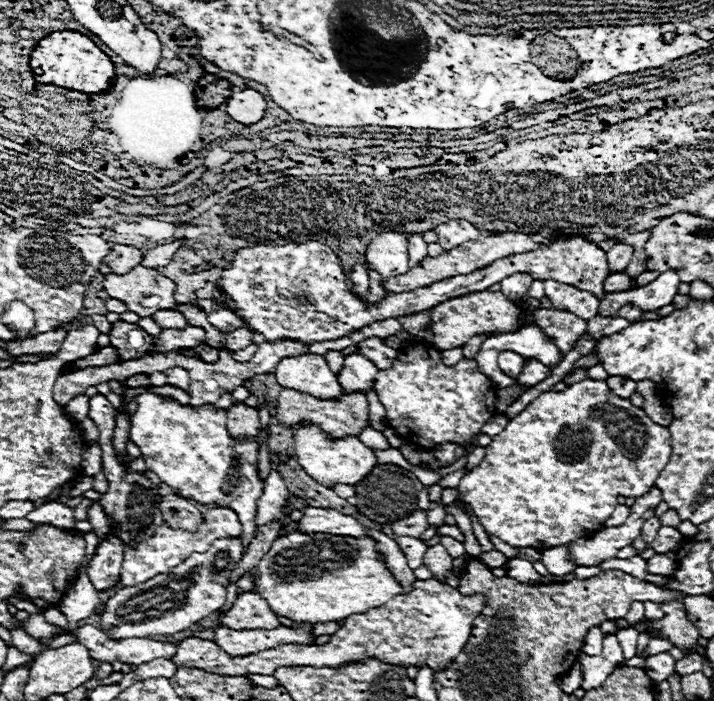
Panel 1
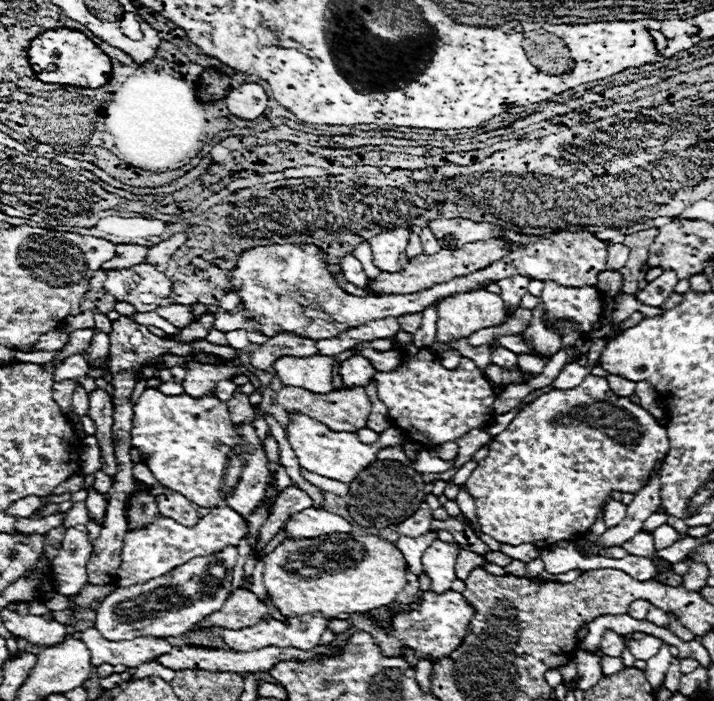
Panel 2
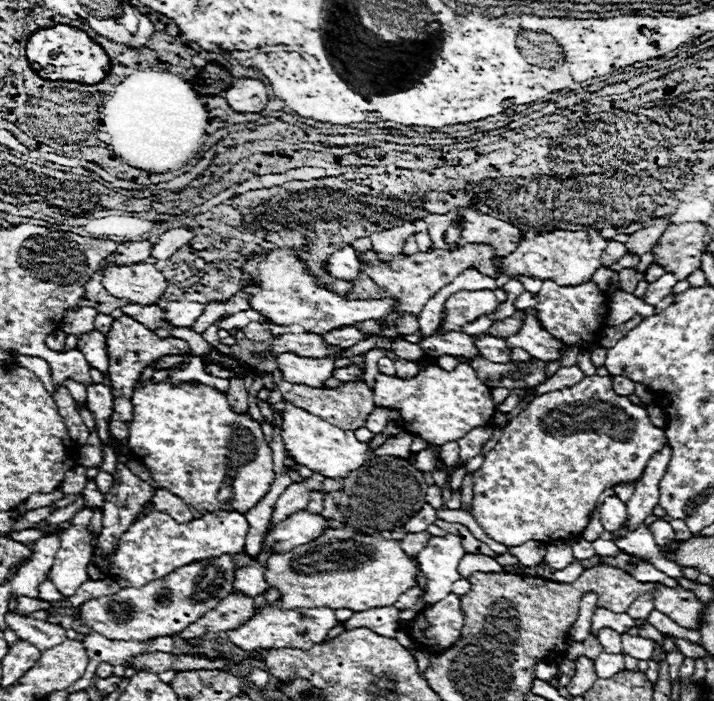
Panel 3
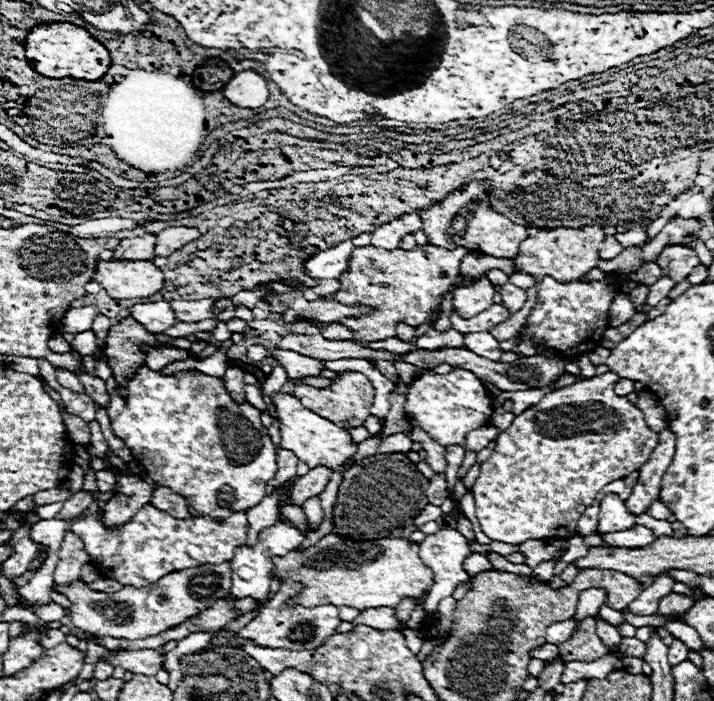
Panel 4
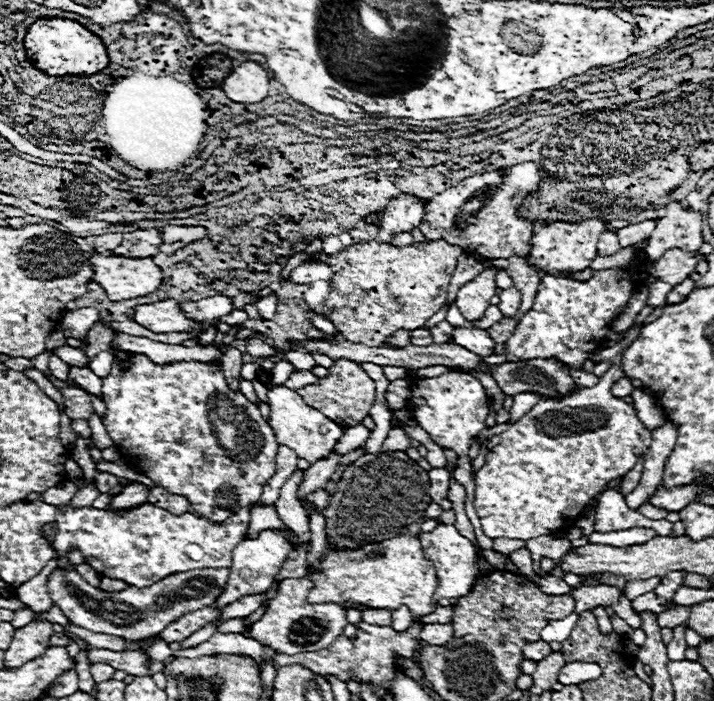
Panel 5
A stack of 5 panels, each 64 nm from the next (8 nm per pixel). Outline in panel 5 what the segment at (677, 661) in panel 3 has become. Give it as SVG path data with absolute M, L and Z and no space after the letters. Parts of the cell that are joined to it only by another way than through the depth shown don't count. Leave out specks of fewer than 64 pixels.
M680 624L674 628L674 638L668 644L668 658L670 660L680 660L684 658L684 650L686 650L686 642L684 642L684 632L686 632L688 624Z

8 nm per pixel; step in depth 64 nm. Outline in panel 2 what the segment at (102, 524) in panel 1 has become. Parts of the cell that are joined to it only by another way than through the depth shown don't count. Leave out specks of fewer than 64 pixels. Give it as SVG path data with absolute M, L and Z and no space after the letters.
M92 486L88 488L88 498L86 498L86 508L92 520L96 520L98 524L102 524L104 514L106 514L106 500L102 494L98 494Z

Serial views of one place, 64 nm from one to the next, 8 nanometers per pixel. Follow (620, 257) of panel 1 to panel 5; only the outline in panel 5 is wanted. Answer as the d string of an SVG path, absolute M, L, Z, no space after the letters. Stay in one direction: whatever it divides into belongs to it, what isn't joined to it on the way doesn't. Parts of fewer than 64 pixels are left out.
M604 230L604 234L600 236L600 242L598 242L598 254L608 256L608 254L614 254L618 250L620 250L620 242L618 242L616 234Z

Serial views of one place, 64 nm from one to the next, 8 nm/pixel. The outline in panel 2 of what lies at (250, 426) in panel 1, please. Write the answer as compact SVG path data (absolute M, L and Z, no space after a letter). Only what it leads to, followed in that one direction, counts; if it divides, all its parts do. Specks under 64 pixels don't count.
M240 390L234 392L234 396L228 400L228 410L232 414L232 422L254 422L254 412L248 402L248 396L242 394Z

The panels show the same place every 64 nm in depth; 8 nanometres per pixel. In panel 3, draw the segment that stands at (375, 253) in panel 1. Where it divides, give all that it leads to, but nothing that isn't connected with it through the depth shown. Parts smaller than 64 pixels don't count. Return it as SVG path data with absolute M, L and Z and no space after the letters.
M406 220L400 226L394 226L390 230L382 230L382 232L372 234L370 236L372 250L376 250L382 260L390 260L392 256L402 252L402 246L404 246L406 238L412 236L412 234L416 234L416 224L412 220Z

